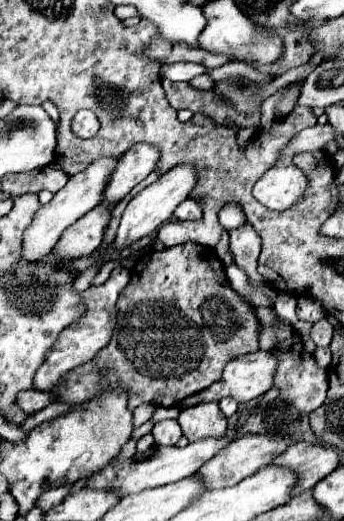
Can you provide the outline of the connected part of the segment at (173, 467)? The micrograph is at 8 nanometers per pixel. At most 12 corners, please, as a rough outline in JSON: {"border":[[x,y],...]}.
{"border":[[231,437],[153,445],[105,467],[87,487],[121,497],[185,479]]}

